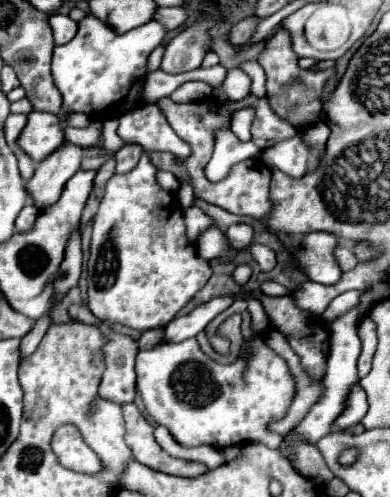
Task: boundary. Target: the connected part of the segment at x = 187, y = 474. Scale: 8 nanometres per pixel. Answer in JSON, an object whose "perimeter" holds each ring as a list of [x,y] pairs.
{"perimeter":[[[126,404],[122,406],[122,410],[126,420],[126,444],[130,446],[134,460],[152,470],[184,478],[196,478],[208,470],[204,464],[176,460],[168,456],[154,440],[152,426],[146,422],[146,418],[140,414],[140,410],[134,404]]]}

